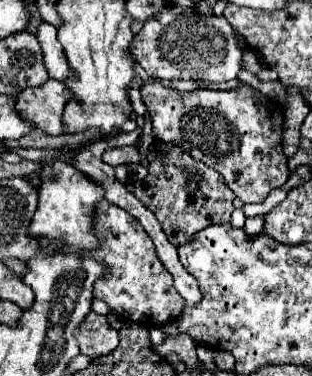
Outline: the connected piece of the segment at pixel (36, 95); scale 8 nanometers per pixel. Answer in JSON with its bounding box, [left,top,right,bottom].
[16,78,68,134]

